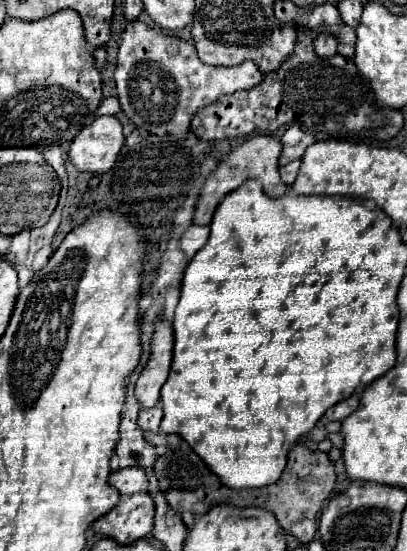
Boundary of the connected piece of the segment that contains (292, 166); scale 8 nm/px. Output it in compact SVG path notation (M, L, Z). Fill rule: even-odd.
M294 160L294 162L290 162L290 164L286 164L286 166L282 166L282 168L280 168L282 182L286 182L286 184L288 184L288 188L292 188L292 184L294 184L294 180L296 180L298 170L300 170L300 160Z

